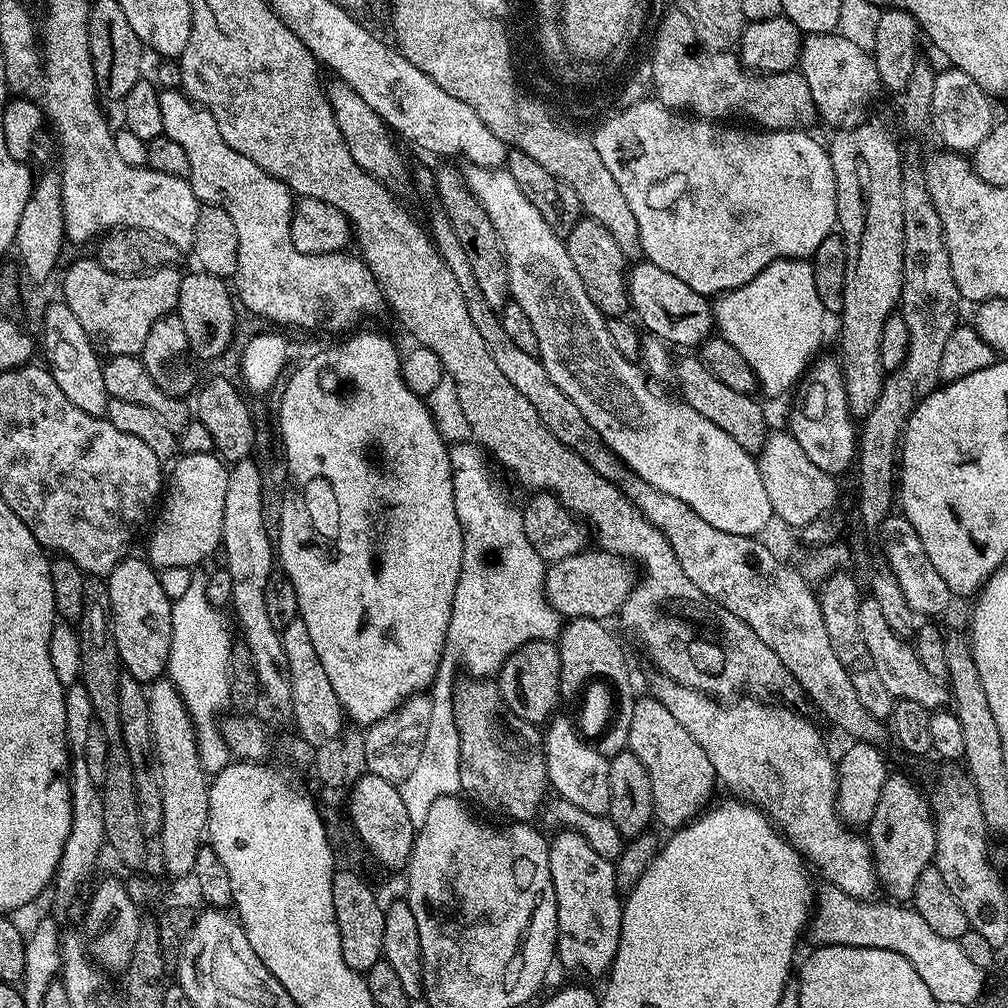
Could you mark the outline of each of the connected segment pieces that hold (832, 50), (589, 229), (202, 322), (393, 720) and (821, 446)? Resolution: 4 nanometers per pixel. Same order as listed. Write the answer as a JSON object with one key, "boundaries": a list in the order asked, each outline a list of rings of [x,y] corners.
{"boundaries":[[[[821,32],[803,37],[798,71],[806,78],[806,86],[810,86],[810,96],[814,98],[819,119],[835,126],[855,121],[859,117],[856,115],[871,102],[872,95],[882,88],[870,52],[854,46],[849,39],[842,38],[836,32]]],[[[581,218],[573,226],[566,237],[570,262],[574,262],[574,270],[578,270],[578,278],[582,278],[582,286],[586,286],[586,295],[590,302],[598,306],[605,318],[620,318],[629,311],[628,273],[630,264],[618,247],[618,242],[610,235],[610,230],[602,226],[602,222]]],[[[193,270],[189,276],[188,273],[181,275],[180,278],[176,312],[182,318],[182,327],[186,329],[188,352],[193,357],[201,356],[208,362],[215,361],[217,356],[224,355],[233,347],[232,335],[236,332],[237,305],[229,285],[227,288],[224,284],[227,283],[221,277],[211,276],[210,273],[199,270]]],[[[417,694],[404,701],[396,711],[386,718],[367,725],[364,732],[366,742],[367,775],[386,778],[386,782],[401,785],[418,766],[422,758],[422,746],[426,746],[426,729],[430,726],[431,695]]],[[[817,359],[804,373],[798,385],[799,392],[800,408],[793,410],[786,424],[787,431],[818,470],[837,478],[843,477],[843,472],[853,467],[858,447],[858,428],[852,425],[854,417],[846,402],[844,371],[835,359]]]]}

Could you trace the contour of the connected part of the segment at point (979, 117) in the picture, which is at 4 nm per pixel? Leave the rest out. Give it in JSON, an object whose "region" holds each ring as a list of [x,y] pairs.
{"region":[[[951,66],[945,69],[944,71],[941,69],[935,78],[929,123],[931,129],[935,130],[941,142],[944,143],[941,145],[945,149],[970,154],[976,149],[978,142],[986,138],[996,123],[991,104],[993,101],[989,93],[984,92],[970,74]]]}

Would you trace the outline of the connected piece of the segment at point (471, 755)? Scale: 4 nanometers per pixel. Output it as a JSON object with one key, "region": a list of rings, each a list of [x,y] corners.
{"region":[[[468,683],[472,684],[464,684],[461,688],[459,685],[452,697],[460,747],[460,792],[476,796],[477,802],[484,808],[501,808],[506,815],[513,816],[513,821],[531,821],[531,816],[539,810],[544,800],[544,791],[550,788],[541,729],[508,709],[499,683]]]}

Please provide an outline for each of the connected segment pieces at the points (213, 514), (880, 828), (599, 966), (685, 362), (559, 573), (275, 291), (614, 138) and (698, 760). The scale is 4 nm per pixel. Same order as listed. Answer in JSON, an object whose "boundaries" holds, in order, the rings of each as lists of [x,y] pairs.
{"boundaries":[[[[215,453],[206,454],[182,454],[169,469],[160,511],[152,522],[154,530],[148,540],[148,553],[146,558],[154,568],[166,570],[172,567],[194,568],[201,565],[208,556],[221,547],[223,507],[226,504],[226,486],[228,485],[228,468],[225,461]]],[[[900,772],[889,774],[873,818],[866,825],[866,839],[872,848],[879,887],[885,888],[893,901],[911,901],[922,870],[929,868],[936,855],[936,821],[926,792]]],[[[560,830],[548,850],[550,878],[556,895],[556,956],[558,964],[584,976],[600,976],[611,969],[620,945],[622,893],[616,887],[615,863],[598,854],[581,832]]],[[[684,354],[675,361],[674,378],[680,382],[680,388],[684,391],[683,403],[689,404],[702,418],[710,418],[714,426],[719,426],[742,446],[742,450],[753,454],[759,453],[764,447],[764,441],[770,431],[768,420],[764,417],[764,408],[747,392],[735,392],[726,386],[715,374],[700,361],[699,355]]],[[[594,548],[571,555],[568,558],[553,561],[544,575],[544,592],[548,603],[563,617],[593,617],[595,620],[608,620],[617,615],[621,605],[628,600],[636,584],[632,567],[625,557]]],[[[175,91],[160,92],[164,135],[174,138],[174,142],[178,142],[182,150],[186,150],[186,158],[190,158],[192,171],[190,183],[201,205],[220,205],[226,210],[226,214],[230,214],[234,230],[238,230],[238,270],[234,277],[234,292],[242,308],[244,303],[246,311],[253,312],[264,320],[273,320],[276,324],[289,324],[292,328],[344,328],[347,324],[356,324],[359,320],[374,315],[380,307],[383,309],[386,304],[384,294],[359,255],[348,256],[347,251],[342,251],[315,256],[294,250],[294,242],[290,238],[294,207],[292,189],[278,178],[269,176],[266,170],[262,170],[254,162],[250,162],[250,158],[238,154],[238,150],[226,146],[221,132],[218,131],[218,122],[214,122],[211,114],[189,100],[183,91]]],[[[640,104],[640,108],[632,108],[632,112],[627,112],[624,116],[620,116],[620,120],[607,120],[595,129],[594,139],[596,141],[596,149],[602,162],[606,162],[606,170],[610,170],[610,174],[614,174],[614,182],[618,182],[618,186],[622,189],[622,195],[625,196],[626,202],[630,205],[630,210],[634,213],[634,222],[638,226],[638,234],[640,235],[640,250],[643,259],[649,264],[658,266],[662,270],[666,270],[666,274],[674,274],[674,278],[686,282],[686,286],[690,286],[690,290],[698,290],[698,294],[709,298],[719,297],[721,294],[734,290],[738,286],[746,286],[746,282],[750,282],[750,278],[754,278],[758,274],[762,274],[762,270],[766,270],[766,266],[770,266],[776,260],[802,260],[810,258],[814,254],[814,250],[818,250],[818,245],[822,243],[822,238],[833,235],[834,229],[837,227],[836,218],[836,183],[834,182],[834,166],[828,157],[827,147],[822,143],[819,144],[812,136],[807,136],[804,130],[752,130],[756,132],[747,132],[744,128],[727,128],[727,123],[713,122],[703,118],[693,118],[688,114],[681,114],[679,111],[659,106],[656,104]]],[[[651,694],[641,695],[636,701],[634,718],[630,718],[627,751],[634,753],[646,766],[646,774],[650,774],[653,817],[661,820],[668,830],[692,823],[709,807],[718,781],[710,758],[706,758],[706,750],[690,738],[690,730]]]]}

